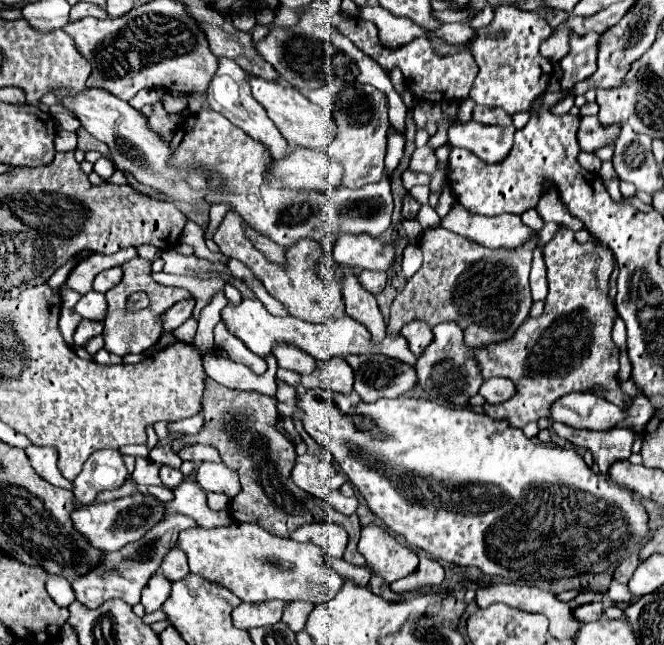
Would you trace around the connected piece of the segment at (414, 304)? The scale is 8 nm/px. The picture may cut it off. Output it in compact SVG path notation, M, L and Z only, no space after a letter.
M444 227L426 229L420 237L424 263L392 303L388 333L396 335L404 323L422 319L432 327L442 321L458 323L464 331L466 345L474 349L510 339L520 323L528 319L534 303L530 297L528 273L538 239L540 237L534 235L514 249L488 249Z

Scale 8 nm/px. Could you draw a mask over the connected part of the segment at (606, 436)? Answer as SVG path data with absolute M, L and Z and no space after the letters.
M552 423L556 435L564 437L576 447L584 447L592 453L594 461L600 467L600 473L606 475L610 465L630 457L630 447L634 443L634 433L628 429L612 431L578 431L564 423Z

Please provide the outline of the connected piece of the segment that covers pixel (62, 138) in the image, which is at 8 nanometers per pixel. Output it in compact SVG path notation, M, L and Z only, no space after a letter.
M62 131L62 135L56 137L56 149L58 151L74 151L76 149L76 135Z

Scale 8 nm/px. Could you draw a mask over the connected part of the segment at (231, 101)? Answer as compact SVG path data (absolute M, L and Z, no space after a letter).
M218 59L218 71L208 87L208 95L206 95L206 101L208 105L222 113L226 119L230 119L236 127L240 127L244 133L248 133L252 139L258 139L262 141L274 159L284 159L284 155L290 153L290 145L286 143L286 139L280 135L280 131L276 129L276 125L268 119L264 107L252 97L252 91L250 91L250 83L248 83L248 73L242 71L234 61L228 61L228 59Z

